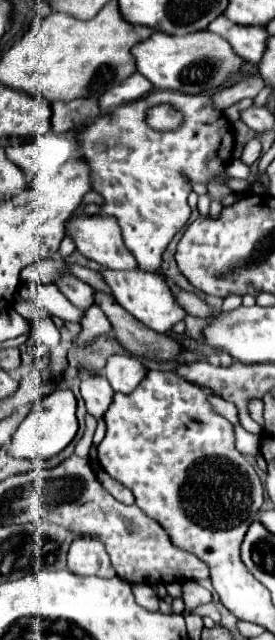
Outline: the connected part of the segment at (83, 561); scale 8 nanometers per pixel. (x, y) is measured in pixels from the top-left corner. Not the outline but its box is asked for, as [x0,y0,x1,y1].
[67,538,115,578]

